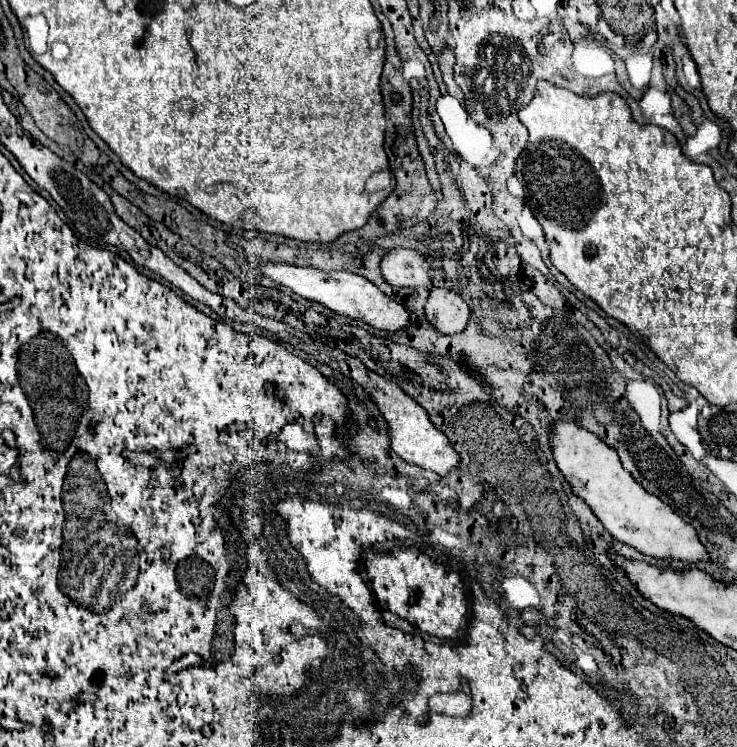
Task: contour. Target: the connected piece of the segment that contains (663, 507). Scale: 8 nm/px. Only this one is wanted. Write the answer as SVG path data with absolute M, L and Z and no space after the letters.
M553 421L549 433L549 447L553 459L571 485L573 495L583 499L603 527L617 539L651 557L675 555L683 563L705 559L705 547L699 543L697 533L685 523L671 507L647 493L621 465L617 451L605 445L597 435L575 425L573 421Z

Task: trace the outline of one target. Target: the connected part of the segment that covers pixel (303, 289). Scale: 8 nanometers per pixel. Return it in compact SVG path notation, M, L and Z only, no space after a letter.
M263 263L259 267L259 271L267 277L271 277L273 281L277 281L279 285L291 289L293 293L297 293L309 301L317 301L337 315L359 319L375 329L395 333L395 331L407 331L413 325L409 313L405 311L405 307L401 303L387 299L371 281L367 281L361 275L353 275L347 271L319 271L319 269L297 267L297 265L289 265L289 263Z

